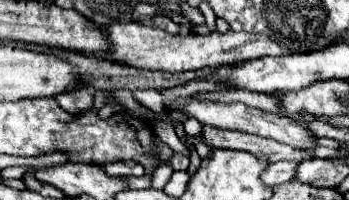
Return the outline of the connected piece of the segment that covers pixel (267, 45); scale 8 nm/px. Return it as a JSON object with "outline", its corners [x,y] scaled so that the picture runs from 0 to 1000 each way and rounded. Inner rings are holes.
{"outline":[[[367,110],[367,120],[321,120],[309,140],[309,190],[321,220],[321,270],[309,270],[315,300],[350,310],[361,330],[384,330],[407,360],[430,350],[464,350],[464,360],[533,360],[533,350],[567,350],[567,340],[625,340],[625,330],[659,330],[676,310],[722,300],[722,290],[751,290],[751,280],[814,280],[831,270],[831,250],[797,210],[785,210],[768,180],[734,190],[734,170],[711,160],[590,160],[590,170],[533,170],[533,180],[493,180],[476,170],[458,140],[430,140],[407,130],[395,110]]]}

